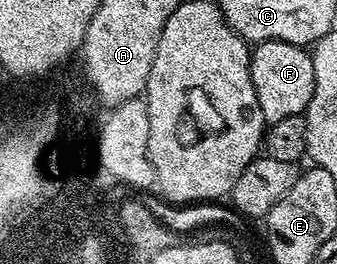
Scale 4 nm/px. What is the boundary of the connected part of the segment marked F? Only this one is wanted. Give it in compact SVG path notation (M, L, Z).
M261 42L251 51L254 92L265 123L286 120L286 116L303 114L314 96L314 60L303 46L285 42Z

